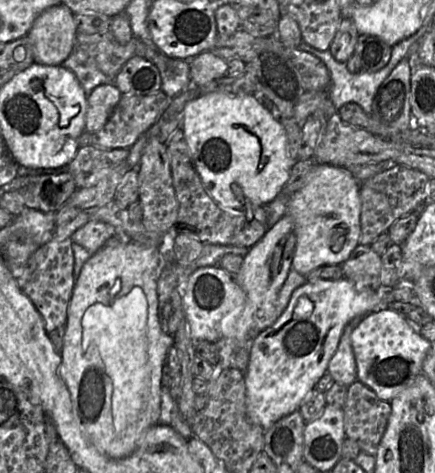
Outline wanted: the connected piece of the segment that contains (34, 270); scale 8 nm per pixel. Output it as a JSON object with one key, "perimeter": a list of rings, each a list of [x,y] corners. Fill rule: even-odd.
{"perimeter":[[[67,238],[40,246],[17,277],[19,288],[41,314],[48,334],[64,325],[67,319],[67,310],[74,288],[75,260],[72,244],[71,238]]]}

